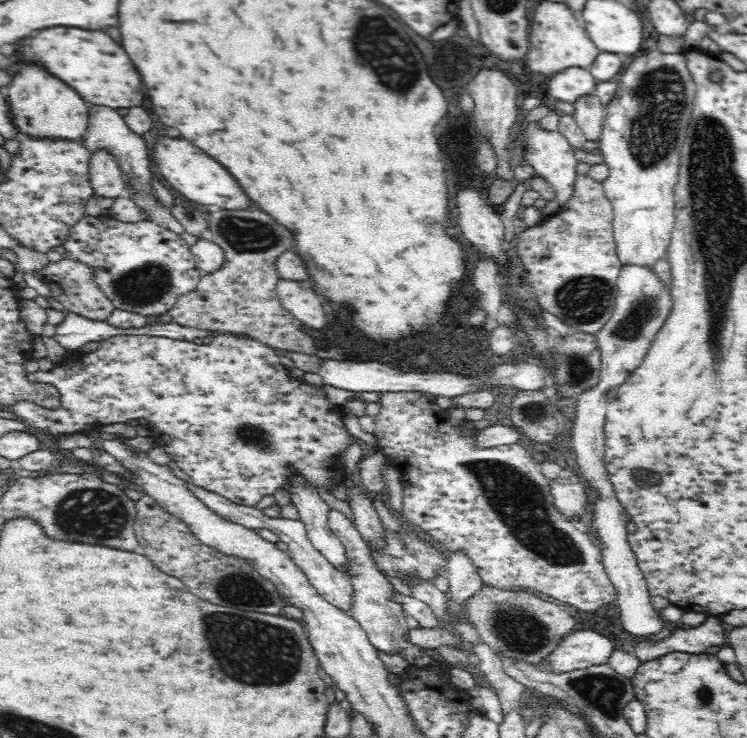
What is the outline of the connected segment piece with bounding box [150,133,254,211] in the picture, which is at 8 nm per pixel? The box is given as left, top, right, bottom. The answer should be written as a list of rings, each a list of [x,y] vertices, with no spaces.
[[[165,133],[161,137],[162,140],[154,148],[154,154],[151,154],[150,150],[150,156],[154,156],[158,172],[166,178],[166,182],[172,188],[180,190],[182,196],[196,203],[216,206],[226,211],[254,209],[252,202],[248,202],[248,194],[244,194],[244,190],[236,186],[236,178],[232,178],[232,174],[228,174],[228,170],[224,170],[220,162],[212,160],[212,156],[204,154],[204,150],[196,148],[188,140],[178,140]]]

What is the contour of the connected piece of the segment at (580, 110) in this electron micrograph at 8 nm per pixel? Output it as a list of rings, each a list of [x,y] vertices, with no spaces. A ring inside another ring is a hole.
[[[594,93],[584,94],[573,105],[573,117],[576,119],[578,127],[586,134],[586,139],[588,141],[598,141],[607,114],[606,106]]]

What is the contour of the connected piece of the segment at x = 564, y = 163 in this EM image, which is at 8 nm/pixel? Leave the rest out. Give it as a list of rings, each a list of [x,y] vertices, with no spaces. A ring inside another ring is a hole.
[[[530,121],[529,123],[526,124],[523,141],[524,164],[532,166],[537,177],[542,177],[548,181],[554,187],[557,196],[542,208],[542,213],[545,217],[557,213],[571,198],[575,187],[579,161],[574,157],[574,148],[560,132],[542,128],[542,124],[539,121]]]

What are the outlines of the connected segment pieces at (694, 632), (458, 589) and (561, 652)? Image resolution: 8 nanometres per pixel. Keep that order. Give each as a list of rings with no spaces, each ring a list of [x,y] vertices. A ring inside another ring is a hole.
[[[707,616],[704,623],[697,627],[691,627],[688,629],[677,629],[669,637],[666,637],[663,641],[658,641],[658,644],[638,644],[638,654],[634,654],[641,658],[641,660],[649,661],[668,653],[690,653],[690,654],[702,654],[706,653],[709,649],[713,651],[726,644],[728,627],[722,625],[722,617],[710,617]]]
[[[462,550],[452,552],[449,558],[449,572],[451,591],[446,594],[451,610],[460,615],[462,604],[485,587],[485,581],[480,577],[477,566],[472,558]]]
[[[591,629],[576,630],[564,638],[544,665],[558,673],[584,670],[590,666],[608,665],[614,652],[616,646],[612,639]]]

